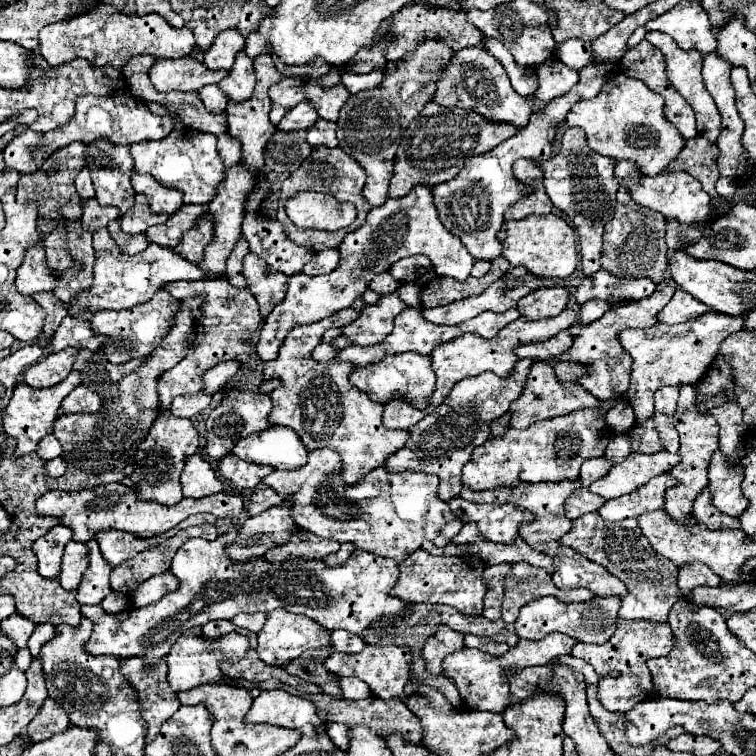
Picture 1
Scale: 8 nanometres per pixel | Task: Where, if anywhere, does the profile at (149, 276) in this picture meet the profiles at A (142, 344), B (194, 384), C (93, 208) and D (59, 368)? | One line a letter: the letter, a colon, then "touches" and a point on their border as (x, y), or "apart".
A: touches (133, 305)
B: touches (187, 281)
C: touches (98, 230)
D: apart

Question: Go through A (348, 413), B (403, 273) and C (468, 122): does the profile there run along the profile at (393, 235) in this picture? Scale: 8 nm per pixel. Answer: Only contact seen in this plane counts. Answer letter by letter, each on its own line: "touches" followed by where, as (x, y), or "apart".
A: touches (304, 324)
B: touches (413, 255)
C: touches (410, 190)

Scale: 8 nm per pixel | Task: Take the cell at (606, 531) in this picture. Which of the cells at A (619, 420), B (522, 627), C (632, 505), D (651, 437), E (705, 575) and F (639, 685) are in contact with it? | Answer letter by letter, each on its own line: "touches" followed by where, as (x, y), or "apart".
A: apart
B: touches (619, 607)
C: touches (614, 520)
D: apart
E: touches (676, 584)
F: touches (641, 619)

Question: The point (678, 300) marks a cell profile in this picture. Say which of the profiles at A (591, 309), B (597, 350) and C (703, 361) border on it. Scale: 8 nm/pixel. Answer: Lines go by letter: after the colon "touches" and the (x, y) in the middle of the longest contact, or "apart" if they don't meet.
A: apart
B: touches (665, 305)
C: touches (683, 321)

